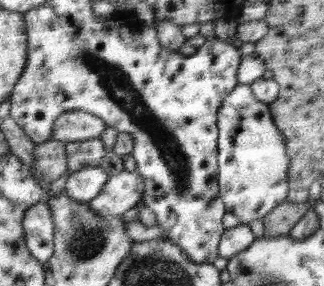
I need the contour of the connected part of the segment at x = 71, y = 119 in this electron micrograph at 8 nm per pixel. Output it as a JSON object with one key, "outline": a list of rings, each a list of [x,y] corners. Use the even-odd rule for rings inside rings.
{"outline":[[[83,110],[69,111],[56,119],[53,139],[79,142],[103,137],[107,130],[109,127],[103,118]]]}

